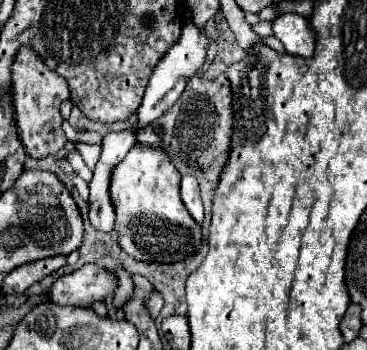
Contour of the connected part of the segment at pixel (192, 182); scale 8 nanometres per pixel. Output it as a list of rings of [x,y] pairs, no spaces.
[[[187,175],[181,179],[181,199],[183,199],[187,211],[191,213],[191,217],[197,223],[203,223],[203,203],[199,197],[199,185],[197,185],[195,177]]]

